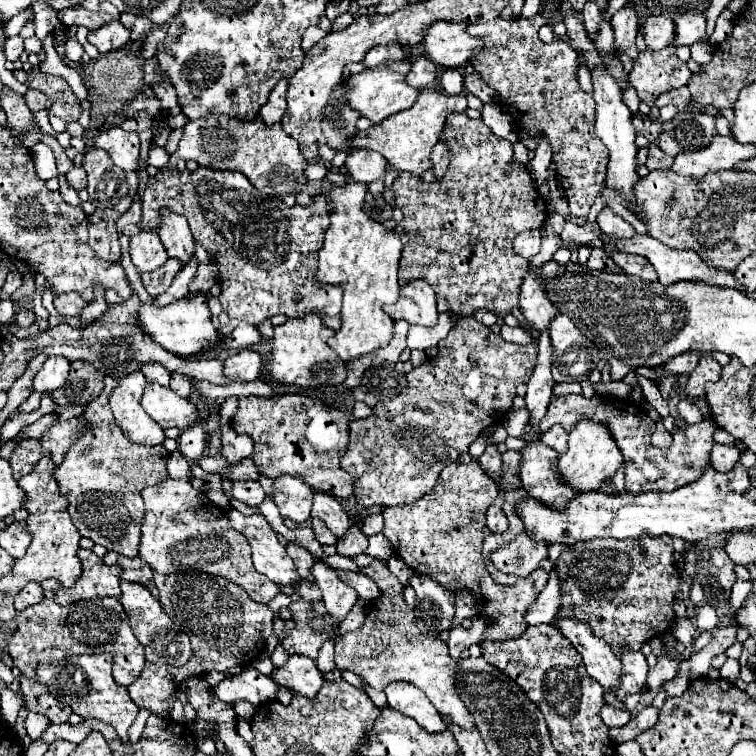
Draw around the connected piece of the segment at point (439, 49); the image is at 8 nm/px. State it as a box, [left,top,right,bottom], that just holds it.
[422,20,482,68]

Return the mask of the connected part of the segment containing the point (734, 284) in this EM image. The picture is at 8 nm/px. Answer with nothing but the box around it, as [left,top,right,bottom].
[600,234,744,290]

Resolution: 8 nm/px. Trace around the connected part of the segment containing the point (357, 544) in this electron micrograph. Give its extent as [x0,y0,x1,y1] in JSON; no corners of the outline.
[336,524,368,558]

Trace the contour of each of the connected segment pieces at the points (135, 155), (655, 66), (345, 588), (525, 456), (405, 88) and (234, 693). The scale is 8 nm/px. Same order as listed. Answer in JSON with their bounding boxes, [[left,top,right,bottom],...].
[[94,126,140,172],[630,48,692,106],[312,562,358,630],[520,440,580,508],[342,60,420,124],[212,666,278,706]]

